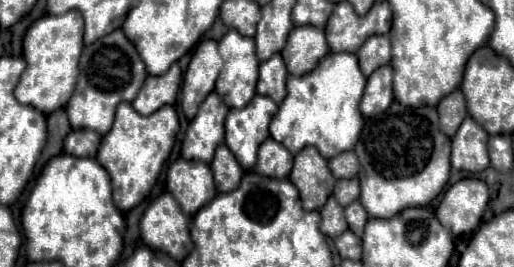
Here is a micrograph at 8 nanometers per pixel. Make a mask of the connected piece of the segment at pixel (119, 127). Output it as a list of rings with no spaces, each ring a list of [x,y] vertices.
[[[121,102],[117,106],[115,124],[103,136],[103,142],[97,152],[97,160],[111,176],[113,202],[119,210],[127,212],[135,208],[151,192],[165,160],[171,154],[177,130],[179,130],[179,120],[173,106],[163,106],[149,116],[135,112],[129,102]]]

